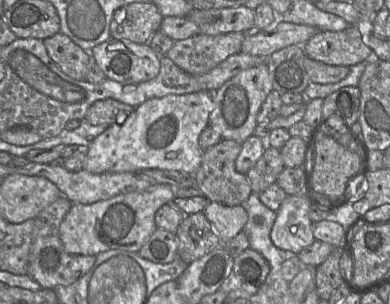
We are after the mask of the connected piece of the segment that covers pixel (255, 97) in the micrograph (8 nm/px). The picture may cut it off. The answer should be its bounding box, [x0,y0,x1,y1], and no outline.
[209,63,273,143]

